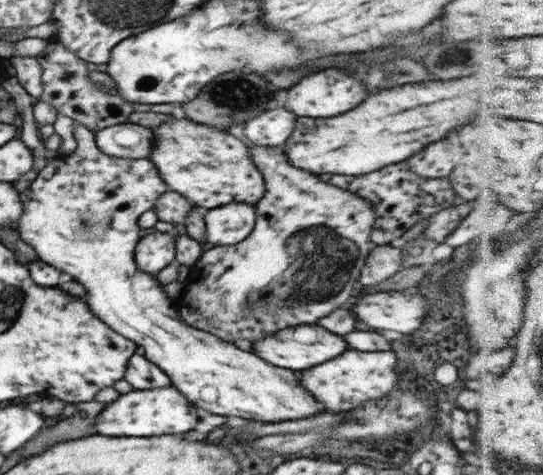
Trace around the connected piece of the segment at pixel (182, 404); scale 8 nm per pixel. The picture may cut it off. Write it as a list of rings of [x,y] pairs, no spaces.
[[[169,385],[121,395],[117,401],[109,403],[97,417],[93,433],[111,437],[151,437],[163,433],[185,433],[195,429],[197,423],[199,423],[197,407],[187,397],[183,397],[183,393],[179,393],[175,387]]]

